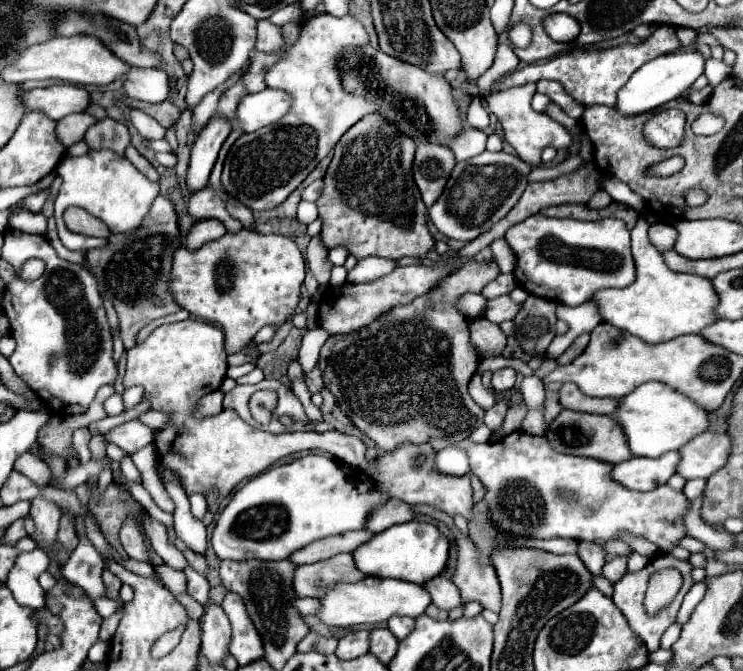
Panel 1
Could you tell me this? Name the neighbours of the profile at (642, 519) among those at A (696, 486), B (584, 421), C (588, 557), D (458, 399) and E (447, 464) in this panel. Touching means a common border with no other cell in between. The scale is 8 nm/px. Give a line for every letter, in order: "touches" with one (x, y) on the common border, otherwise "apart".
A: touches (686, 496)
B: touches (575, 455)
C: touches (586, 540)
D: touches (447, 438)
E: touches (459, 449)

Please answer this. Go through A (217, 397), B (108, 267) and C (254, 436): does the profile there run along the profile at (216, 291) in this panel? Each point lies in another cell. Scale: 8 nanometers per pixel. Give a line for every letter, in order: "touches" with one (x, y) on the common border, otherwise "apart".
A: apart
B: touches (170, 279)
C: touches (217, 326)

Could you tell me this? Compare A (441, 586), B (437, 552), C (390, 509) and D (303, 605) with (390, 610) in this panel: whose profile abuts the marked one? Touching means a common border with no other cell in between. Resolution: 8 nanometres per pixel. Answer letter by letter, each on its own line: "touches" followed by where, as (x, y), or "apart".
A: touches (428, 593)
B: touches (395, 578)
C: apart
D: touches (319, 607)

